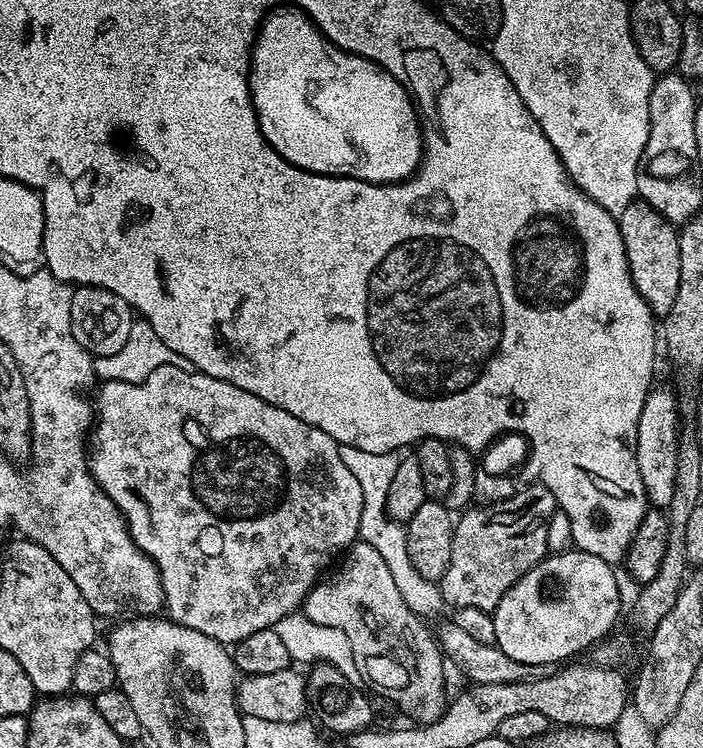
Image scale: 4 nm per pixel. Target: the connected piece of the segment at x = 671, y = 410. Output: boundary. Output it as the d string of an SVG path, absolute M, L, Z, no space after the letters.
M653 387L648 393L644 409L636 431L636 457L638 458L638 474L642 474L642 486L648 495L649 505L656 510L666 510L670 506L670 498L674 498L674 480L678 474L678 442L682 421L678 411L678 396L671 387Z

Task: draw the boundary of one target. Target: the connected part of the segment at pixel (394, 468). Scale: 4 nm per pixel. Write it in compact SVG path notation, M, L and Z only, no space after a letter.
M340 445L342 462L358 478L358 486L362 486L362 518L360 519L359 539L365 544L374 546L378 554L382 554L382 559L386 561L386 567L390 570L390 575L394 577L394 583L398 585L398 590L402 593L402 602L410 606L417 616L429 618L436 616L446 608L444 595L440 592L440 585L435 580L427 580L418 574L414 568L414 562L410 560L407 550L406 534L407 527L401 521L394 520L388 514L388 495L390 494L390 482L394 482L394 473L398 471L401 457L394 452L386 454L370 454L370 450L358 450L354 446Z

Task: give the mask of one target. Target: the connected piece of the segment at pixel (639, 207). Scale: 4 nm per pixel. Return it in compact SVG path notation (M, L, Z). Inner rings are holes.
M643 202L628 204L618 213L618 223L624 253L628 259L628 269L632 275L632 281L636 292L647 302L649 308L657 317L667 316L670 306L674 306L674 294L678 294L678 266L680 265L680 234L675 225L672 225L662 214L658 214L656 208Z

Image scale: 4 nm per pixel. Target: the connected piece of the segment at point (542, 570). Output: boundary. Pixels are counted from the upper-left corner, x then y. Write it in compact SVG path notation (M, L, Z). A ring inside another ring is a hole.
M569 550L567 552L557 552L555 554L549 554L544 557L544 559L539 560L538 563L536 563L529 572L525 574L525 576L518 581L514 586L510 586L510 590L506 590L506 594L502 598L502 602L498 602L498 606L496 607L496 611L492 613L492 617L494 618L494 634L496 635L496 642L495 645L497 648L500 648L502 650L502 654L510 654L510 658L514 658L514 662L522 662L523 664L543 664L545 666L551 666L551 664L559 665L561 662L568 662L571 661L573 658L571 656L576 656L579 654L580 651L585 648L585 650L591 649L593 646L601 643L609 635L608 632L611 630L612 627L616 624L616 619L620 616L620 584L618 581L616 581L616 571L617 569L613 567L613 565L607 564L602 558L598 558L594 554L590 554L589 552L581 552L579 550Z

